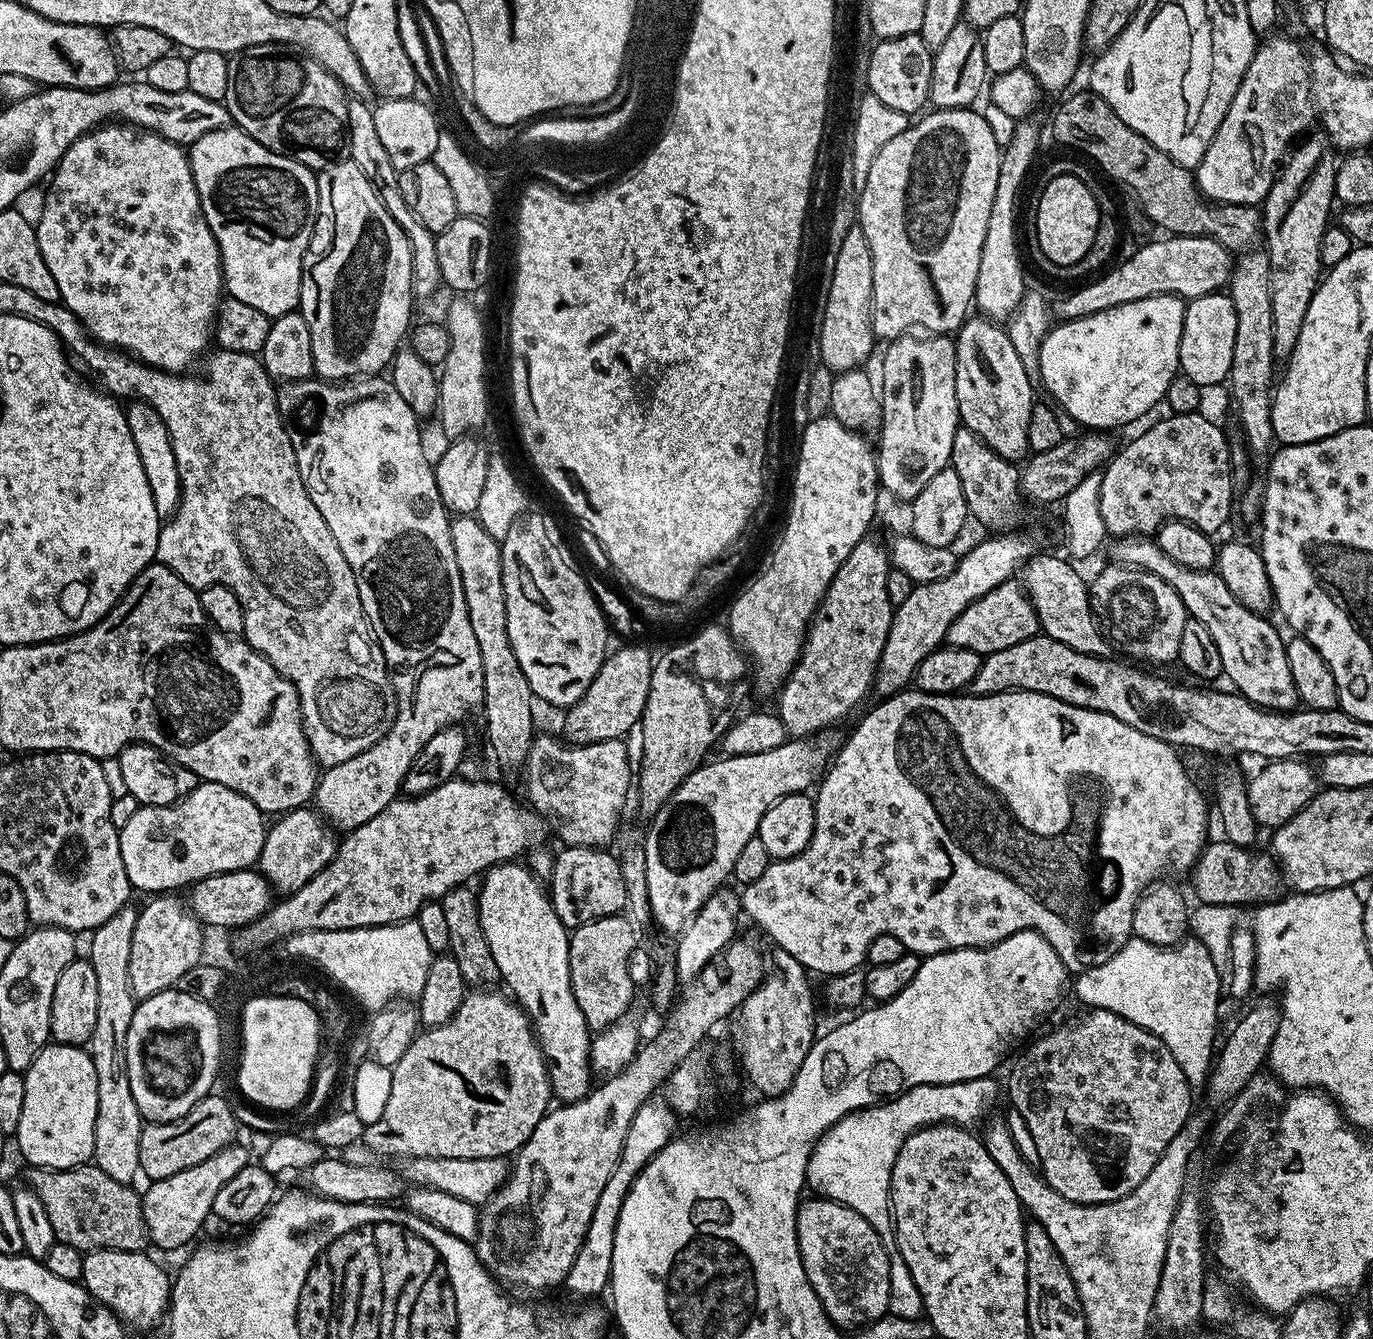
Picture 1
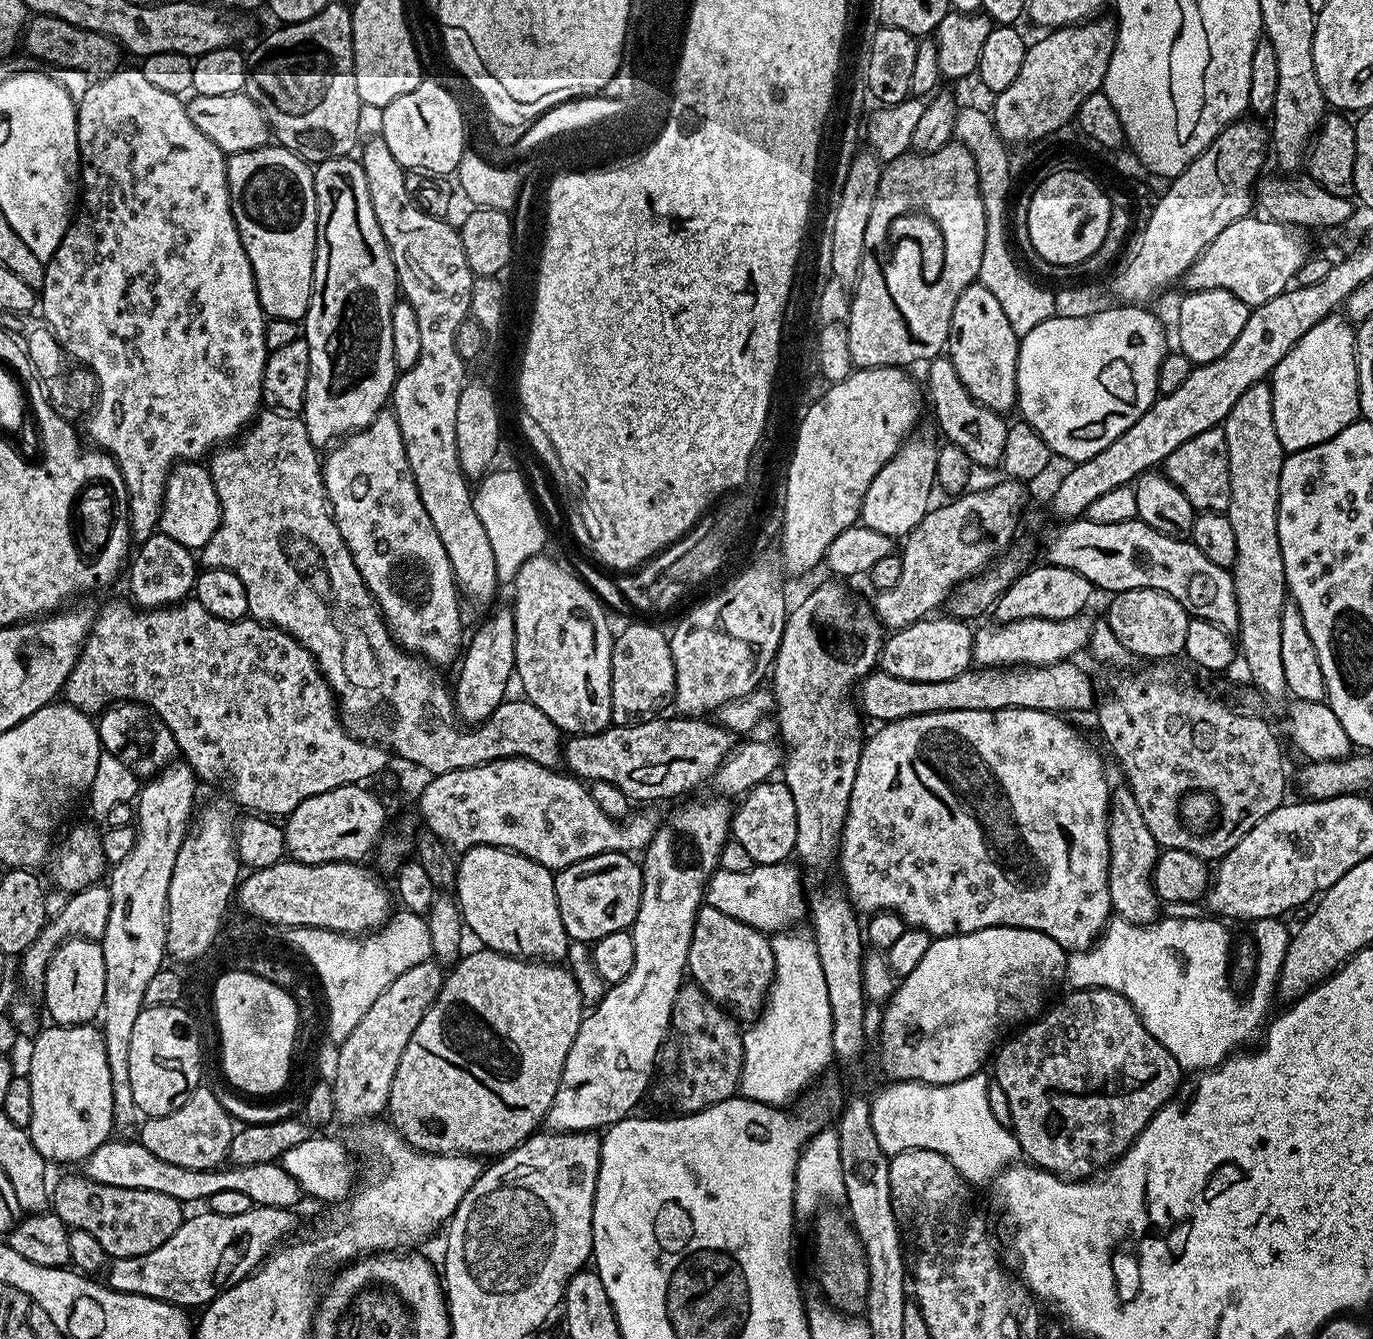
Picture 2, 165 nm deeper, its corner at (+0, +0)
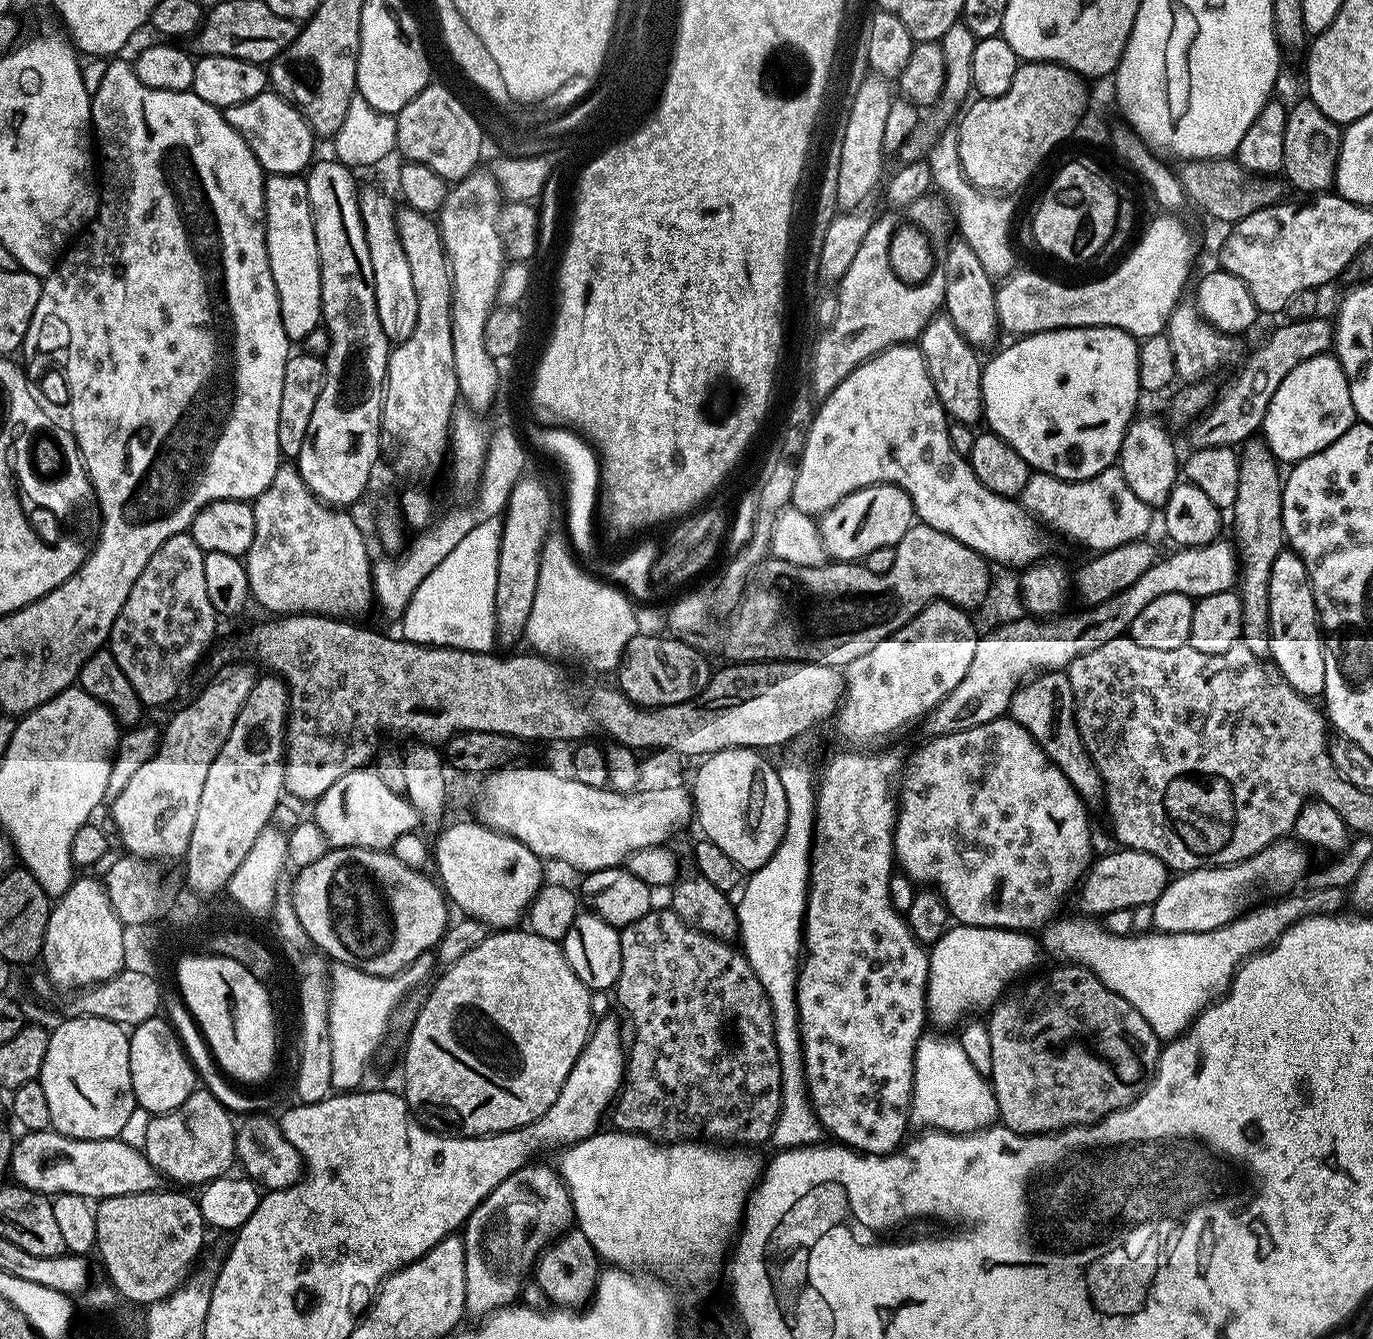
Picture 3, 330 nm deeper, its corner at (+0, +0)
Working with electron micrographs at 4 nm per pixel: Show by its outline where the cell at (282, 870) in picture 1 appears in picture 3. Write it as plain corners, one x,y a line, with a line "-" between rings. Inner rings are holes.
365,766
350,774
342,774
330,790
315,801
314,819
332,848
391,849
401,834
417,831
416,810
407,796
390,790
378,778
375,767

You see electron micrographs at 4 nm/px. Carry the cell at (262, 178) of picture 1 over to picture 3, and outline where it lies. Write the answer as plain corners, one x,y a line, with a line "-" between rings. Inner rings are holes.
303,175
273,176
264,182
264,233
266,234
267,254
270,258
270,274
274,274
274,286
278,290
278,302
282,310
282,326
289,341
303,342
310,330
321,327
322,317
322,278
318,242
314,234
312,207
308,197
308,181

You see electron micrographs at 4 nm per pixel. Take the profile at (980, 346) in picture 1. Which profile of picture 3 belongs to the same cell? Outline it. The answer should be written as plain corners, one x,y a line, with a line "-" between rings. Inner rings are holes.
963,242
949,243
942,265
942,279
944,281
943,311
958,326
958,330
966,338
966,342
973,348
983,350
987,344
996,340
996,332
1001,331
996,313
996,289
994,280
987,276
987,272
978,262
977,255
970,246

